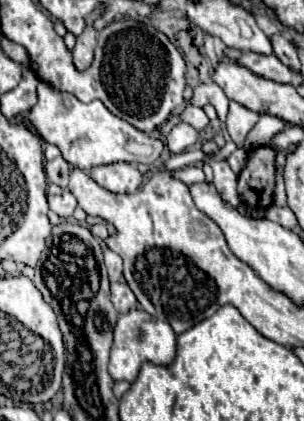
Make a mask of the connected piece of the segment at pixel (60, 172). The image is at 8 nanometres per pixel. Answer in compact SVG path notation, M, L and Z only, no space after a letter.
M57 156L49 162L45 162L45 174L47 174L47 182L53 182L61 188L67 188L69 182L69 164L65 162L63 156Z

